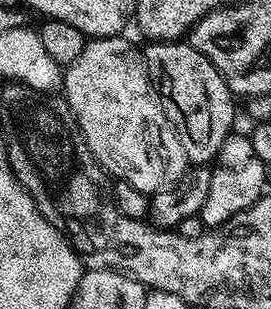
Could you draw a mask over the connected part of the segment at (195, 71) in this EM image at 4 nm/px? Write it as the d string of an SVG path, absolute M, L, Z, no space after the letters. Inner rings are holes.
M151 41L149 45L144 50L148 76L154 81L164 112L174 125L180 144L184 144L187 163L213 163L224 140L235 129L235 95L231 94L218 69L200 52L196 52L196 48L192 48L189 41Z

